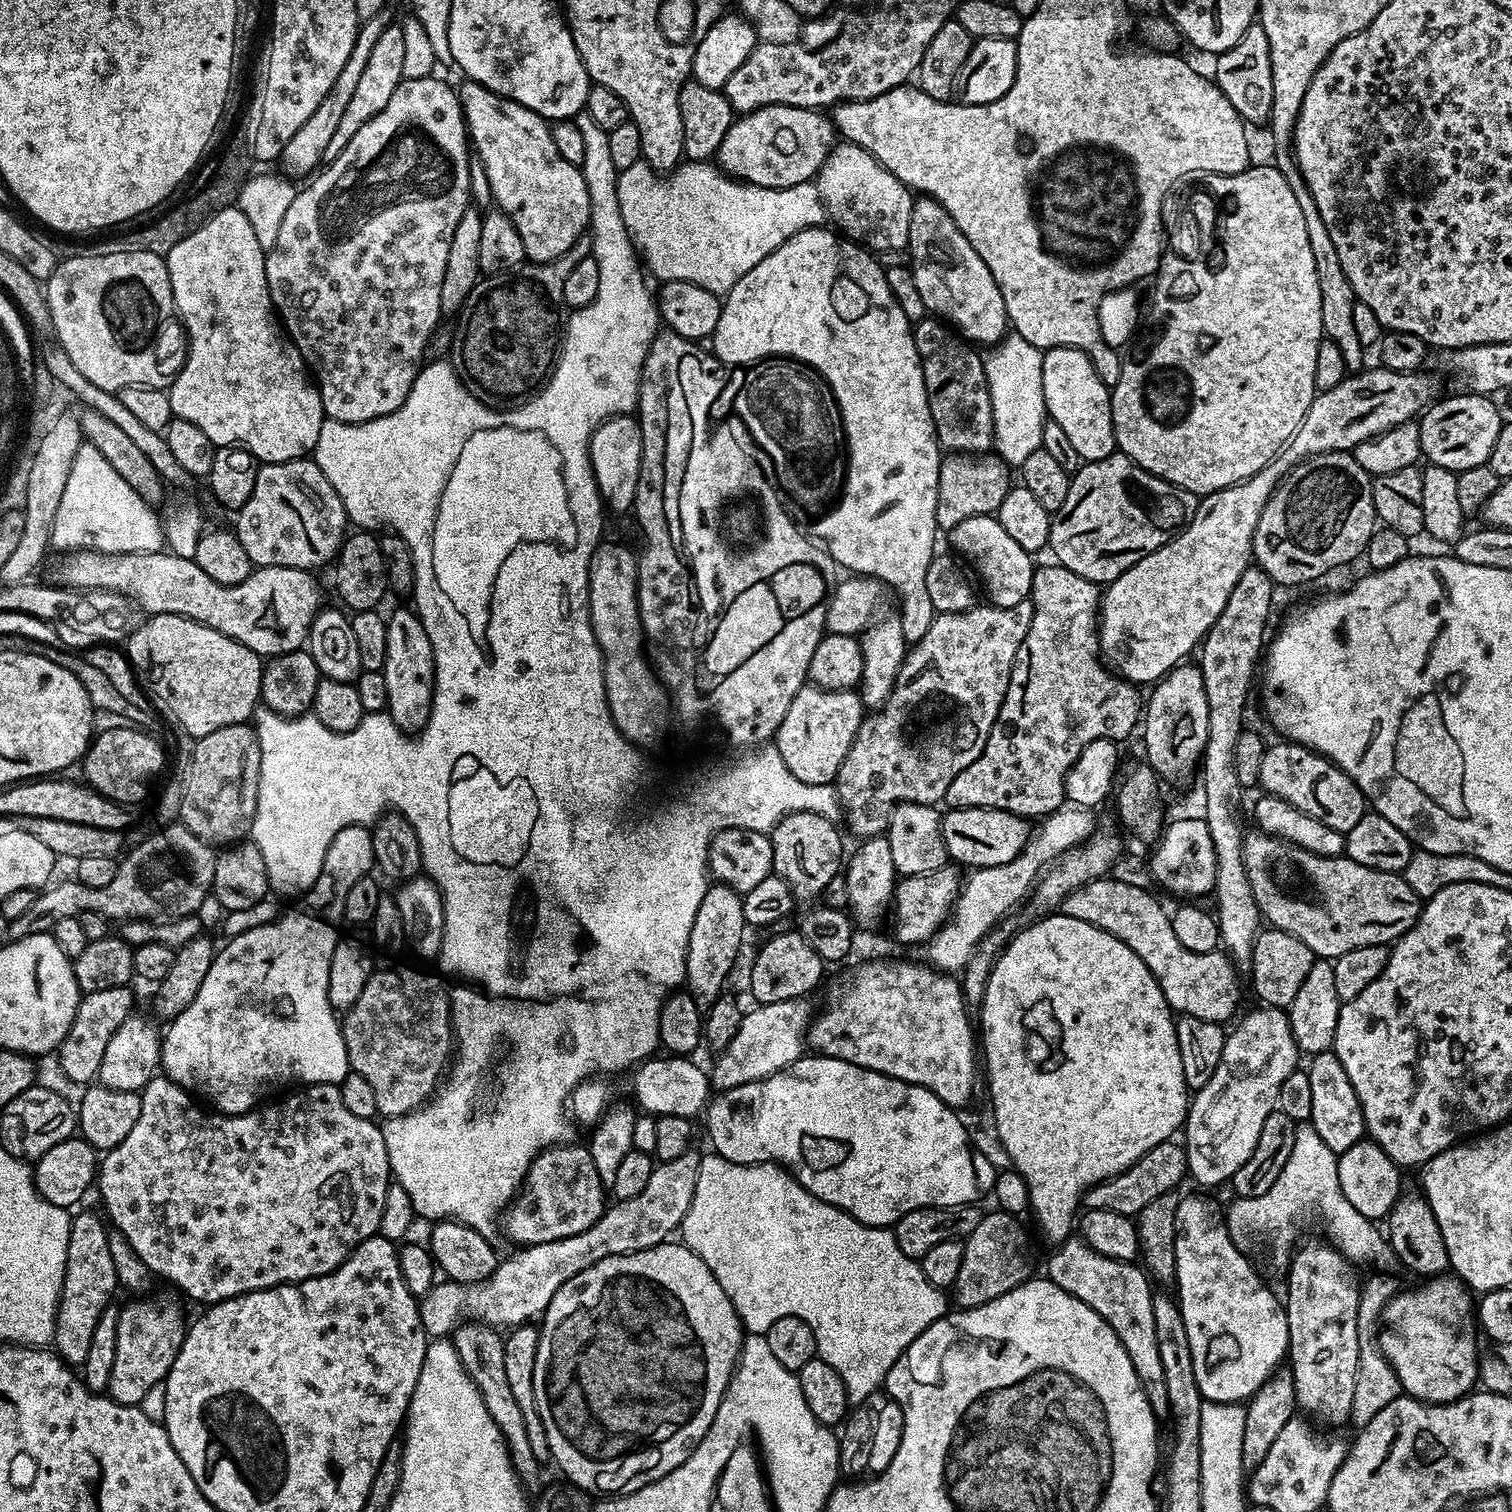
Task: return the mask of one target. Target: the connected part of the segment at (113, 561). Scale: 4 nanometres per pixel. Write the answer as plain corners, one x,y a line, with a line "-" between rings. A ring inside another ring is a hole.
169,550
122,554
69,552
59,559
52,568
53,585
117,592
153,616
174,614
216,628
242,642
242,646
254,650
261,658
303,649
314,618
322,608
320,584
307,568
256,568
246,582
219,584
203,572
195,559
178,557

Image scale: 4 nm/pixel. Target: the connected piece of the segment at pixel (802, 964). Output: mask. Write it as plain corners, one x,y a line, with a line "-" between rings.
799,930
780,932
772,936
760,948
756,961
752,964
752,973
748,976
748,984
752,987
753,1001
756,1004
770,1002
786,1002
807,997
820,984
824,976
826,961
817,954
814,946
806,942

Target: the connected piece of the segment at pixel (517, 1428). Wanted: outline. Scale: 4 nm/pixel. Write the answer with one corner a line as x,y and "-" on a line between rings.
465,1322
457,1326
455,1332
451,1333
450,1339
453,1346
456,1347
456,1353
466,1374
470,1374
470,1378
478,1386
482,1400
486,1402
486,1408
490,1410
490,1416
494,1418
498,1430
502,1430
502,1438
508,1447
516,1477
520,1479
525,1489
532,1490
536,1487
539,1489
541,1487
542,1461
534,1458
534,1450
531,1449
526,1435
526,1422
522,1419
522,1410
519,1408
513,1392
510,1391
510,1385
506,1378
504,1355
502,1355
504,1336
490,1324

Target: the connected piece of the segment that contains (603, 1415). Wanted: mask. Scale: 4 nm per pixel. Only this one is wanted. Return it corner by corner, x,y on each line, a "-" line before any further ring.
665,1242
638,1250
634,1254
622,1254
602,1258
602,1262
594,1262
586,1270
574,1274
550,1298
548,1309
542,1313
539,1321
540,1341
538,1342
538,1358
534,1362
534,1398
538,1402
538,1414
542,1418
542,1426
546,1426
546,1438
550,1442
552,1460
565,1472
567,1483
575,1484
589,1494
597,1494
604,1498
625,1496
655,1480
661,1480
670,1470
682,1466
686,1458
695,1450
706,1430
710,1430
710,1422
714,1422
714,1414
718,1414
718,1406
732,1380
740,1359
740,1347
744,1345
746,1333
730,1298
726,1298
726,1290
718,1286
718,1278
710,1274
710,1266
698,1258
682,1242

